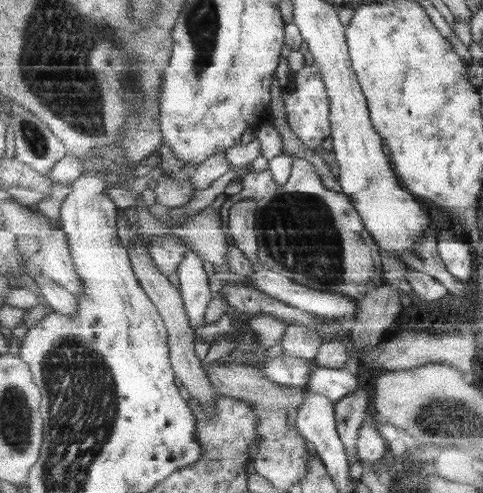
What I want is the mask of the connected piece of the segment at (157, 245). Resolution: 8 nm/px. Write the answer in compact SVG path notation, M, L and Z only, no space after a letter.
M161 237L150 244L150 255L160 271L167 275L178 274L178 268L185 258L187 248L172 237Z

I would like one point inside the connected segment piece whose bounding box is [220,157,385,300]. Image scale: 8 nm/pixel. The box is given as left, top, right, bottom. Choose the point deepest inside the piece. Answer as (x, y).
(312, 234)

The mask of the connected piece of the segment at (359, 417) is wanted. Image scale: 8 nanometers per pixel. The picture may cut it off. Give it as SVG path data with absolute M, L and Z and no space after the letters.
M359 387L351 396L336 401L336 424L341 441L346 446L350 466L360 462L359 429L367 421L367 392Z

